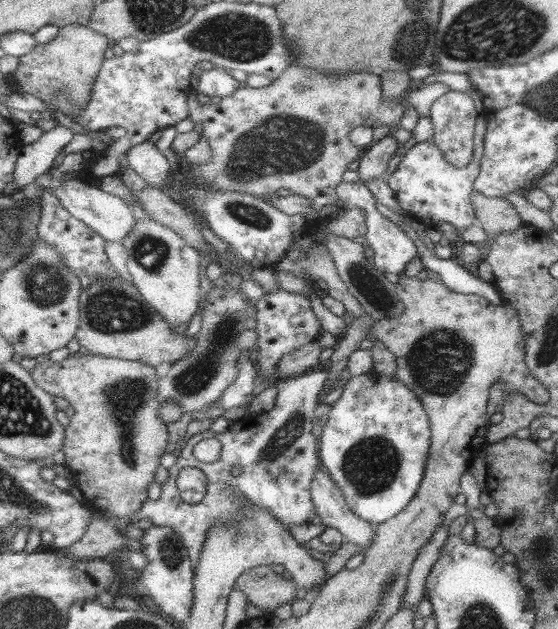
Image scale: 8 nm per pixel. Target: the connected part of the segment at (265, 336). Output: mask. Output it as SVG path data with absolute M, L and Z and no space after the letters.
M285 290L265 294L256 303L258 312L259 347L258 370L266 377L267 387L276 385L280 379L280 365L286 354L292 353L300 346L317 340L322 331L322 321L312 309L312 301L306 296L290 293Z

